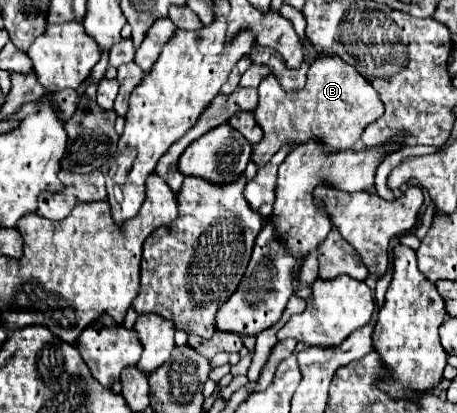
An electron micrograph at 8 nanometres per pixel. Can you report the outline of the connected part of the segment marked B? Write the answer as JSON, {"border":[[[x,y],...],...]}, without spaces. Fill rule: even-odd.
{"border":[[[319,55],[309,67],[303,89],[285,91],[275,75],[267,75],[261,81],[255,119],[263,129],[263,139],[253,145],[253,161],[263,167],[283,143],[291,141],[293,147],[297,147],[311,137],[317,137],[327,151],[355,147],[365,127],[377,121],[381,115],[383,101],[353,65],[347,65],[335,55]]]}

